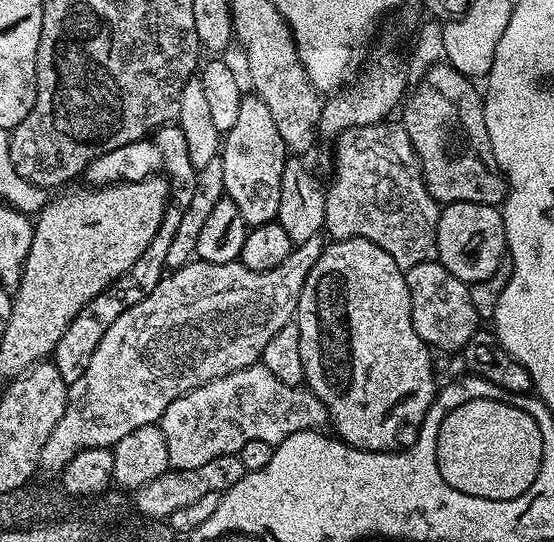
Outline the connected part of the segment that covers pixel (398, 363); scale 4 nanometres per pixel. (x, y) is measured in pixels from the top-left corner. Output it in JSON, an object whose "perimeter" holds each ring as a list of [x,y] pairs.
{"perimeter":[[[338,239],[330,242],[322,251],[319,261],[307,273],[307,281],[303,281],[303,293],[299,293],[299,305],[295,322],[299,325],[299,353],[303,353],[303,369],[308,390],[313,392],[329,414],[329,423],[334,427],[336,438],[351,447],[359,447],[363,451],[403,451],[417,440],[421,423],[425,420],[427,409],[431,409],[433,398],[439,390],[439,383],[433,380],[433,355],[428,343],[424,343],[415,333],[415,325],[411,321],[411,293],[407,289],[405,272],[379,245],[366,239]]]}

